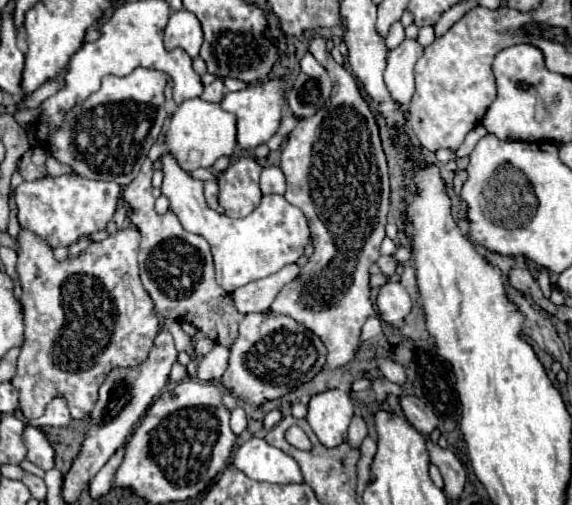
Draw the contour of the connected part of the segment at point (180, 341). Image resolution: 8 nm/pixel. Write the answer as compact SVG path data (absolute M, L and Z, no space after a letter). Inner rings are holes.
M166 319L164 323L168 323L170 333L174 335L176 349L178 349L178 351L186 351L186 353L190 355L190 359L196 359L196 357L198 357L198 355L196 355L196 349L192 347L190 337L183 331L182 327L180 327L180 323L170 321L170 319Z

